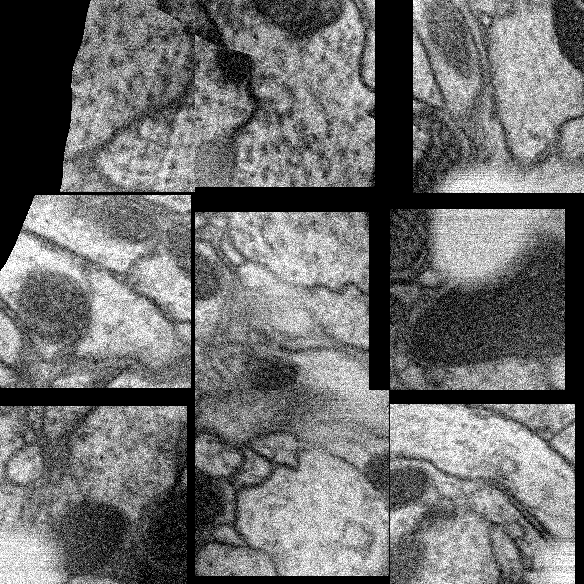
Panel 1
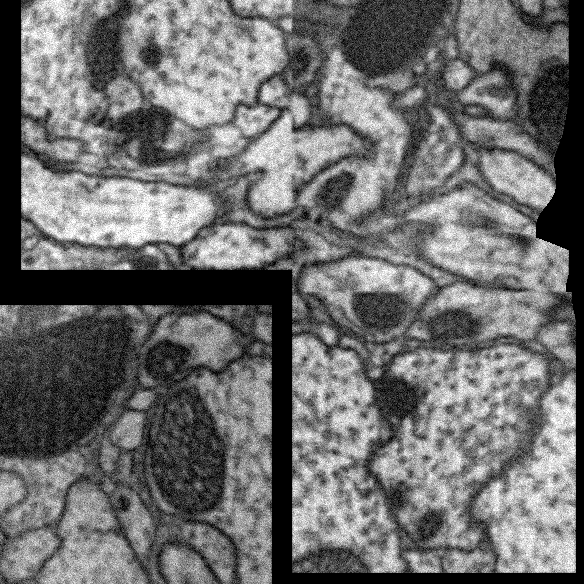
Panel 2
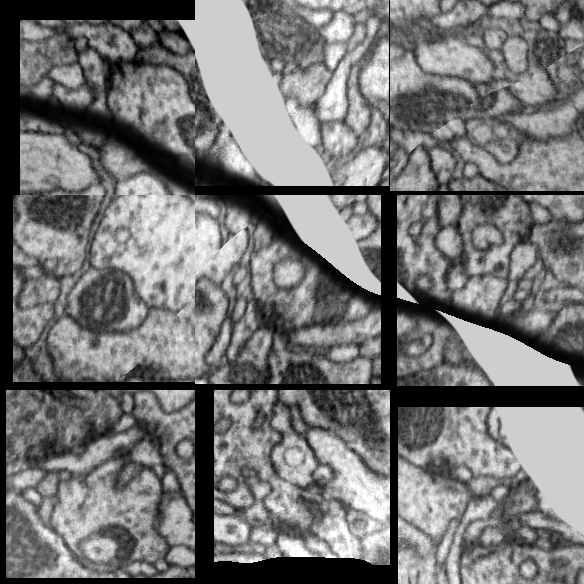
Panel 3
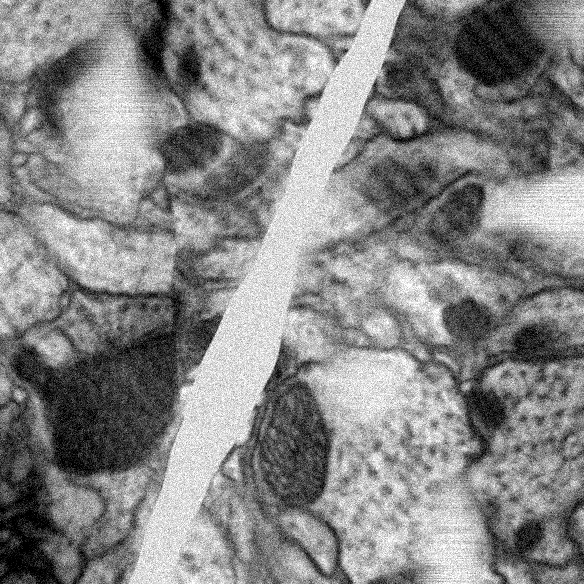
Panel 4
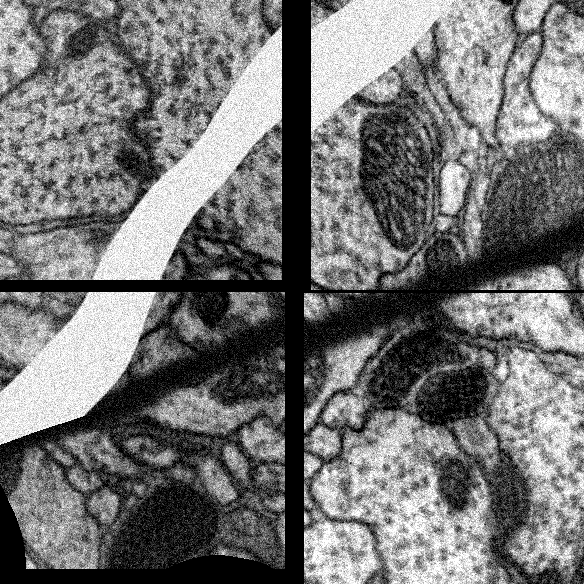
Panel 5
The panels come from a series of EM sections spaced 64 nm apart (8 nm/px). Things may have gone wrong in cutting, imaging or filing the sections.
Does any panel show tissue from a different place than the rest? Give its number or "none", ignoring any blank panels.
3

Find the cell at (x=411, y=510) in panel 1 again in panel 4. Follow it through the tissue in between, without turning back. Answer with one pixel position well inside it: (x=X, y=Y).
(x=169, y=109)

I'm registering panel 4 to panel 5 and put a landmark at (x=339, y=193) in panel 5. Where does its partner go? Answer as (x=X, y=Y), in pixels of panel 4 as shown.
(x=351, y=429)

